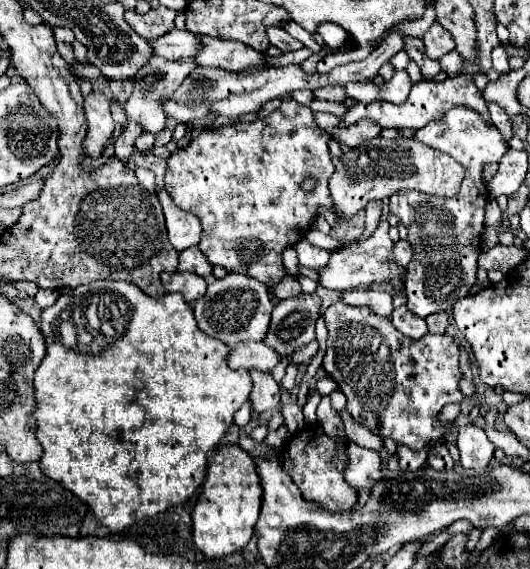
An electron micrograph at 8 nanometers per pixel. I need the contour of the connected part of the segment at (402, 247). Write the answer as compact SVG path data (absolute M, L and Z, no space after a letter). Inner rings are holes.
M397 241L397 243L395 243L395 247L393 247L393 257L395 257L395 263L397 263L399 267L407 267L409 261L411 261L411 255L413 255L413 251L411 251L409 241Z

